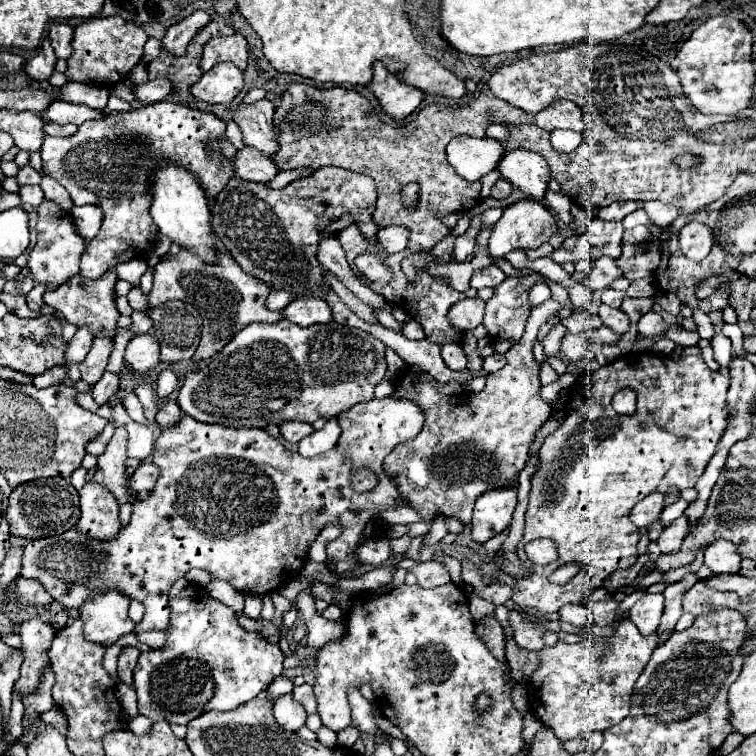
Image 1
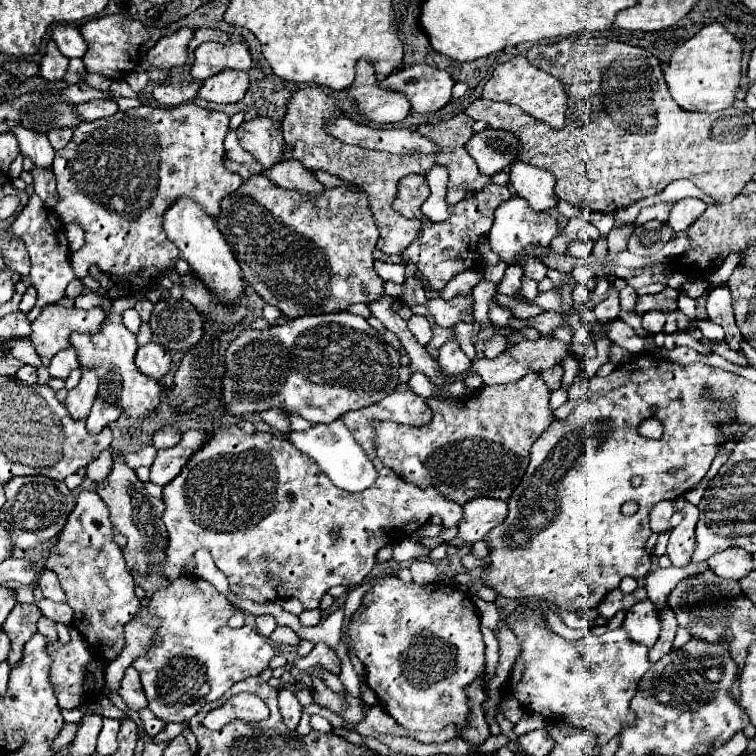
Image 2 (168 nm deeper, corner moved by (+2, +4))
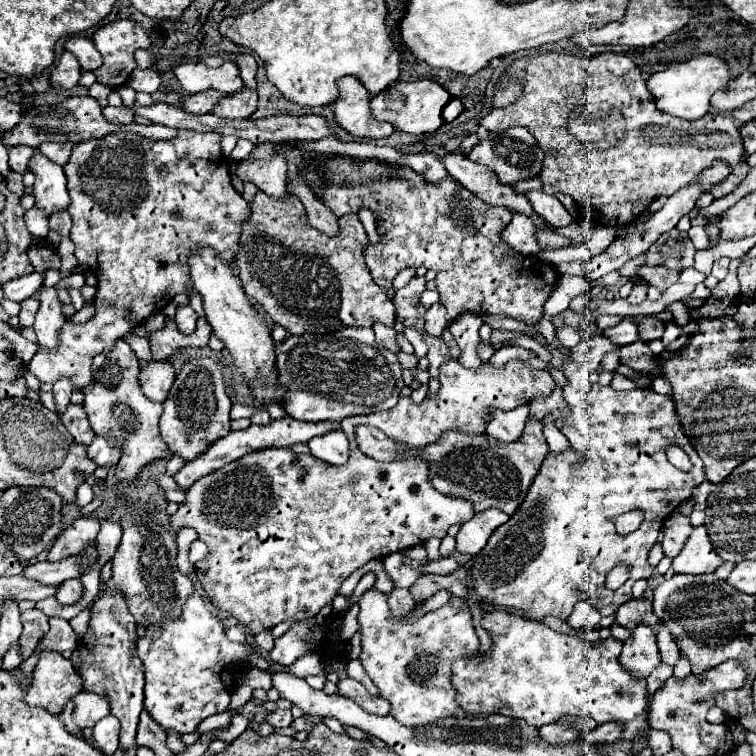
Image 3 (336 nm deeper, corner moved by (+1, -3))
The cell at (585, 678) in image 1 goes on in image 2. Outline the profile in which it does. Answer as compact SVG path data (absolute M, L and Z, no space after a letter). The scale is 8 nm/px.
M526 610L516 620L514 634L518 636L522 652L514 664L508 684L510 684L514 698L520 700L520 704L524 708L538 712L548 720L554 718L560 722L568 722L570 728L588 728L588 730L596 732L598 746L604 746L606 742L610 742L620 732L620 726L624 722L634 720L634 716L630 712L630 700L636 694L636 686L642 680L644 672L650 668L650 660L648 660L648 648L644 644L632 642L626 628L606 630L600 636L586 634L582 640L570 642L570 640L564 640L562 636L554 634L546 626L546 622L542 628L540 610Z

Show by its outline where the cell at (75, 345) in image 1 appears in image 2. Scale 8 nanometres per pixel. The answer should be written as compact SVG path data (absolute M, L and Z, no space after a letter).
M68 346L68 348L60 350L60 352L52 358L52 362L50 362L50 366L48 366L50 376L52 376L52 378L62 378L62 380L68 378L68 374L70 374L74 368L80 368L78 350L76 350L74 346Z

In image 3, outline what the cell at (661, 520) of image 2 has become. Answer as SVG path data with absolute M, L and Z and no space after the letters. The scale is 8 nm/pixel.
M671 515L669 521L665 521L665 537L663 537L663 551L667 557L677 557L685 545L685 541L691 537L693 525L689 521L689 517L683 515Z

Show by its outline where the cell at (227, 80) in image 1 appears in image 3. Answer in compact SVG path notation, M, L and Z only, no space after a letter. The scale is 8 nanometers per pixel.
M243 89L237 95L227 95L217 103L213 113L221 119L249 119L257 109L257 93Z

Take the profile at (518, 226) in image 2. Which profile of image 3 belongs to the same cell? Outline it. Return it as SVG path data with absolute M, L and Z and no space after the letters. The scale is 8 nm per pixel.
M513 215L511 223L501 233L501 239L509 243L521 255L537 255L537 237L535 237L535 223L525 215Z

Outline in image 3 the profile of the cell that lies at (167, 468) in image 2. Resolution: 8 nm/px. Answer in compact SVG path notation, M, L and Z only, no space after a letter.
M283 417L283 419L273 419L267 425L251 425L249 429L243 429L243 431L231 431L227 437L217 439L217 443L213 443L213 447L209 447L209 451L205 451L205 455L193 459L193 463L185 463L185 467L175 475L175 481L183 489L189 489L201 477L225 467L227 463L241 459L243 455L247 455L251 451L259 451L259 449L267 449L267 447L291 447L295 443L307 443L309 439L313 439L317 435L325 435L325 433L335 431L335 429L339 429L339 423L335 423L335 421L305 423L305 421L297 421L293 417Z

